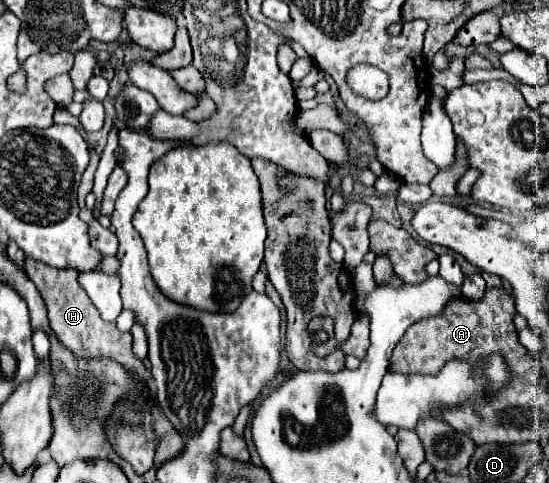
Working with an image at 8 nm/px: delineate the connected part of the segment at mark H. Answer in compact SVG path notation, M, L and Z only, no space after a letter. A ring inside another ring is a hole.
M30 257L24 259L24 271L34 281L36 289L40 291L46 309L50 327L54 329L56 337L72 349L78 357L112 357L118 363L122 363L126 369L130 369L132 375L138 375L142 381L148 379L148 373L144 369L144 363L132 353L132 335L118 331L114 323L108 323L100 317L98 309L90 301L84 287L78 283L80 271L78 269L58 269L50 265L42 265Z

